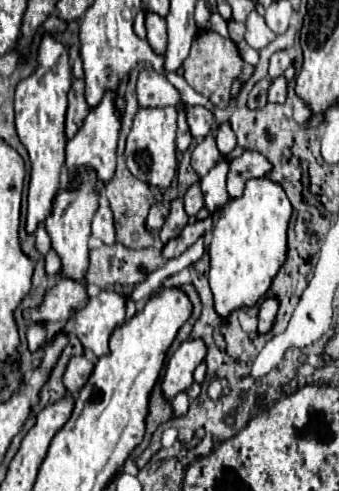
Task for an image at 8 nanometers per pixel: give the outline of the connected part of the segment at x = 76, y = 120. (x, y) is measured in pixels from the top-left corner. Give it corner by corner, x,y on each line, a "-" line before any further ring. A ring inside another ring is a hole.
73,80
73,86
69,90
69,108
67,108
67,124
65,124
67,138
71,138
81,128
87,114
89,114
89,106
85,100
85,82

